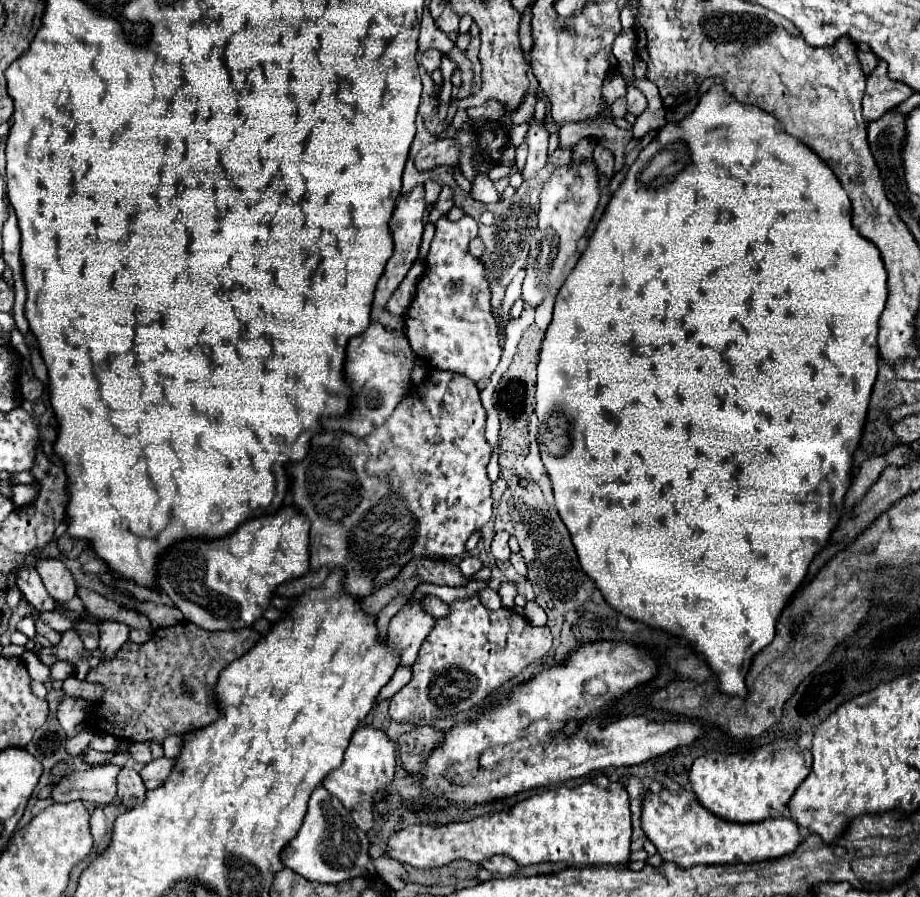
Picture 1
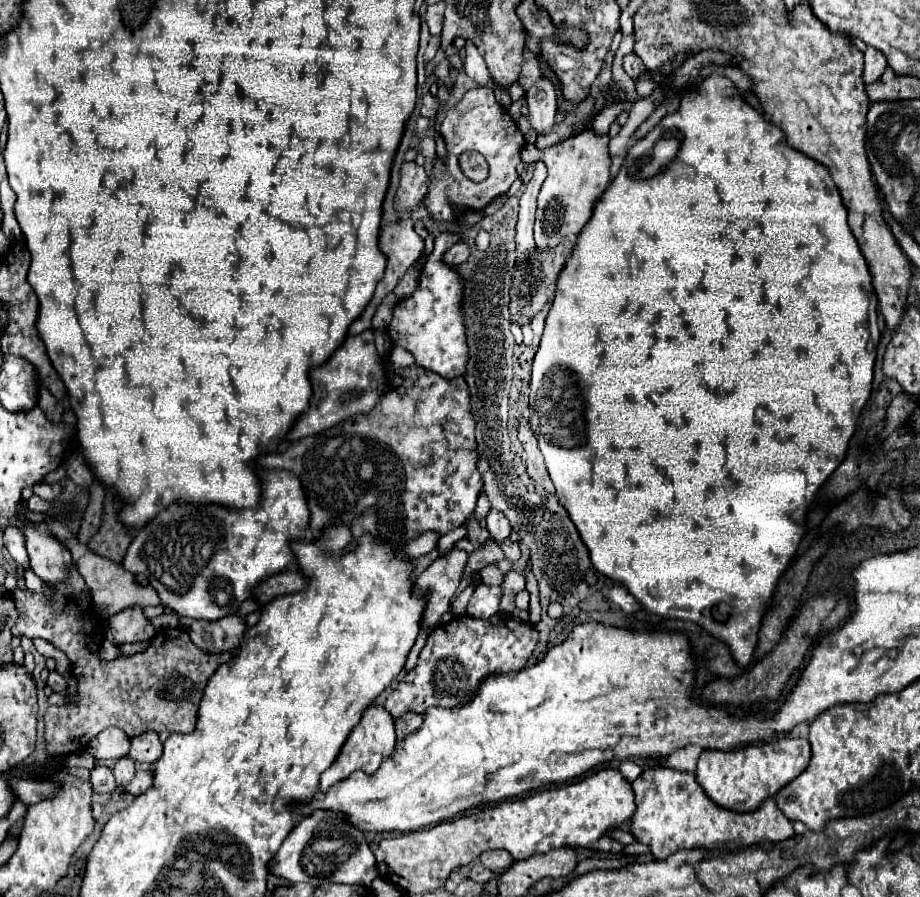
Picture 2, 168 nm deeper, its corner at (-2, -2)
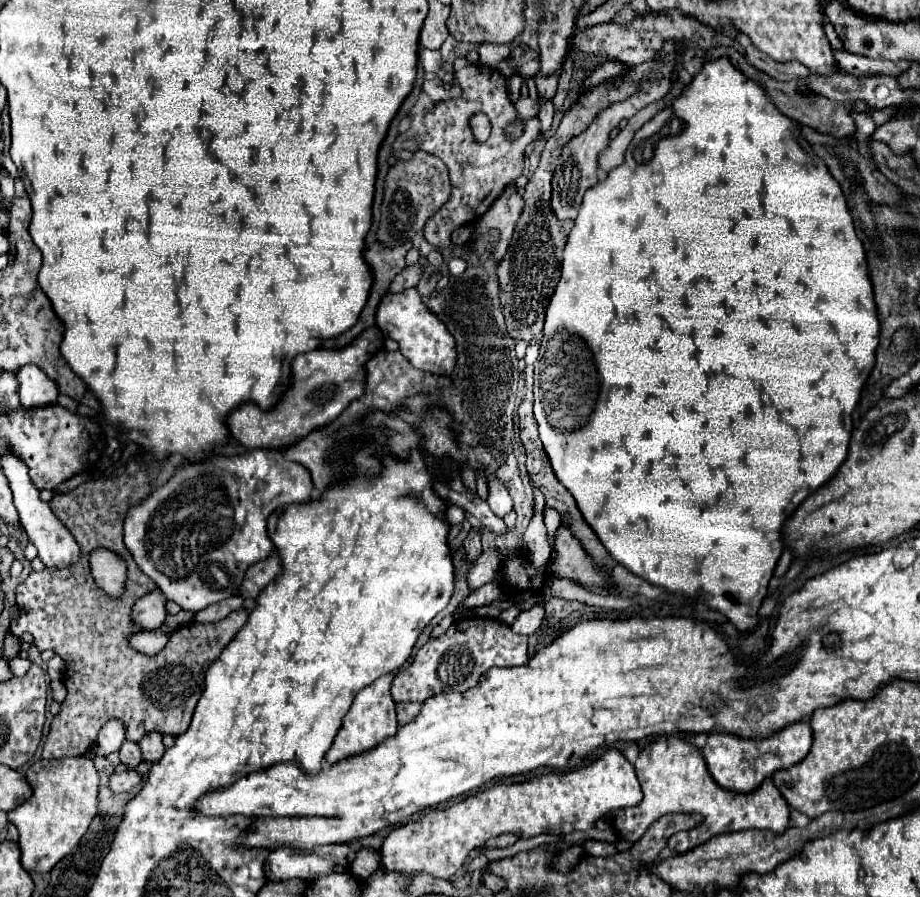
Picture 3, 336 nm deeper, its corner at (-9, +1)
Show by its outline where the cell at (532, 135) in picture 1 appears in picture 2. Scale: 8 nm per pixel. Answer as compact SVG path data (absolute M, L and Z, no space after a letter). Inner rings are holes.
M540 76L534 86L526 92L530 108L530 122L538 134L548 132L556 116L556 88L548 76Z

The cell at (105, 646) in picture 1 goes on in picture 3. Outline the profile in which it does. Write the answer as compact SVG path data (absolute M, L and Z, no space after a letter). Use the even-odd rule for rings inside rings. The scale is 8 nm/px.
M155 589L153 593L141 597L135 601L133 609L131 609L131 619L133 625L137 625L141 631L153 631L159 629L165 621L165 597L161 595L159 589Z

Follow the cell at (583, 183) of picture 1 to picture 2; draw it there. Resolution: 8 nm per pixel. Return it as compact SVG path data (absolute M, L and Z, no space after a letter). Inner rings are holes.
M584 130L564 142L558 142L546 150L540 150L538 158L548 168L548 178L544 180L538 194L534 240L540 248L554 248L566 234L580 232L592 214L594 202L602 196L610 182L610 154L608 154L608 134L596 134L594 130Z

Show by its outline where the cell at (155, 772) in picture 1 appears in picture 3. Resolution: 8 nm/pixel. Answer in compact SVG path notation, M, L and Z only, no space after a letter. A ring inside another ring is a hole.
M129 769L129 771L123 771L121 775L113 773L111 779L109 779L109 789L113 793L127 793L127 791L135 789L137 785L141 785L141 781L143 781L143 775L133 771L133 769Z

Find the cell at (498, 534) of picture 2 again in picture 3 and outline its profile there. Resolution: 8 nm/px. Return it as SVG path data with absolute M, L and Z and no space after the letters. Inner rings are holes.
M497 479L489 481L489 499L487 499L491 511L497 515L497 517L505 517L513 511L513 501L511 501L511 495L509 491L505 489L505 485Z

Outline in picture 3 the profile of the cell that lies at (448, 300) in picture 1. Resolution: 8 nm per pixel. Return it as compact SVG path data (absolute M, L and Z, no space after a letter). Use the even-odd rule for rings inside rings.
M415 287L405 289L401 293L387 293L385 299L379 303L377 309L377 327L391 339L399 343L399 351L413 363L413 367L437 373L437 375L449 375L457 365L457 349L455 339L449 333L447 325L427 309L423 303L419 291Z

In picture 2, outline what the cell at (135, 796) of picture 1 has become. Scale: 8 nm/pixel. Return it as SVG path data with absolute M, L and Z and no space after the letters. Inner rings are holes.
M122 756L120 760L116 760L114 776L116 776L116 784L118 786L128 784L130 778L134 778L134 772L136 772L136 766L134 766L134 760L130 756Z

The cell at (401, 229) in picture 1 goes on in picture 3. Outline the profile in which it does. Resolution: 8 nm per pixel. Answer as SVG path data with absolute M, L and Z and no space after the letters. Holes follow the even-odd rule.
M405 241L393 249L385 249L381 247L381 243L373 243L371 247L367 247L365 251L365 259L367 263L371 265L373 269L373 289L371 289L371 295L369 295L369 301L359 317L359 321L349 329L345 331L343 335L339 335L337 339L329 339L323 343L325 349L341 349L345 345L349 345L361 331L365 331L367 327L373 327L375 325L375 313L377 313L377 307L383 299L383 295L389 291L389 285L391 281L405 269L405 255L407 251L413 247L411 241Z

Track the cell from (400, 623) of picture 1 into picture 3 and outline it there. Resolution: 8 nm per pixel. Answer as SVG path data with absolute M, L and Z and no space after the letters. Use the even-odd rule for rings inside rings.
M473 529L465 543L463 543L463 549L465 549L465 561L475 561L481 553L483 553L483 547L481 547L481 533L477 529Z

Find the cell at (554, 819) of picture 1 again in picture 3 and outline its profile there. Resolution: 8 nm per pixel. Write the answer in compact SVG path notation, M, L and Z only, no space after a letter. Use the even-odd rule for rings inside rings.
M609 749L597 761L569 773L549 773L535 777L535 781L515 785L501 783L449 809L431 811L417 821L393 829L379 849L381 865L409 879L413 879L415 873L451 879L451 875L463 867L465 859L491 837L511 833L519 839L531 839L543 833L569 835L573 831L589 831L599 817L615 809L635 807L641 799L643 791L635 777L635 767L619 751Z

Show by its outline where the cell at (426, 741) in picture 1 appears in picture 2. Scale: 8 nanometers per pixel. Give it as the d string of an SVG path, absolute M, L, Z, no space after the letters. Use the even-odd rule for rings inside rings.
M402 714L402 718L396 718L394 726L396 726L398 740L402 740L410 732L416 732L420 724L422 724L422 716L420 714Z

